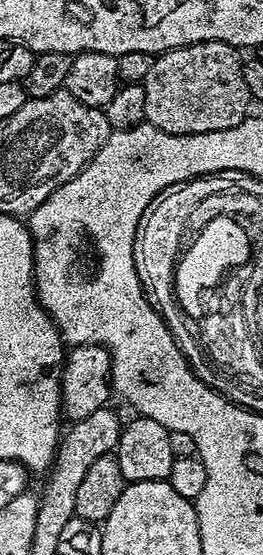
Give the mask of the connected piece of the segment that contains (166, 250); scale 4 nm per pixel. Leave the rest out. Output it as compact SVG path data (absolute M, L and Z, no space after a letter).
M205 175L185 181L159 195L140 216L135 229L134 261L135 271L143 288L144 297L166 323L171 335L178 342L184 328L182 310L174 295L174 273L180 256L180 231L187 230L187 219L192 207L205 202L208 197L230 191L229 178L224 175Z

